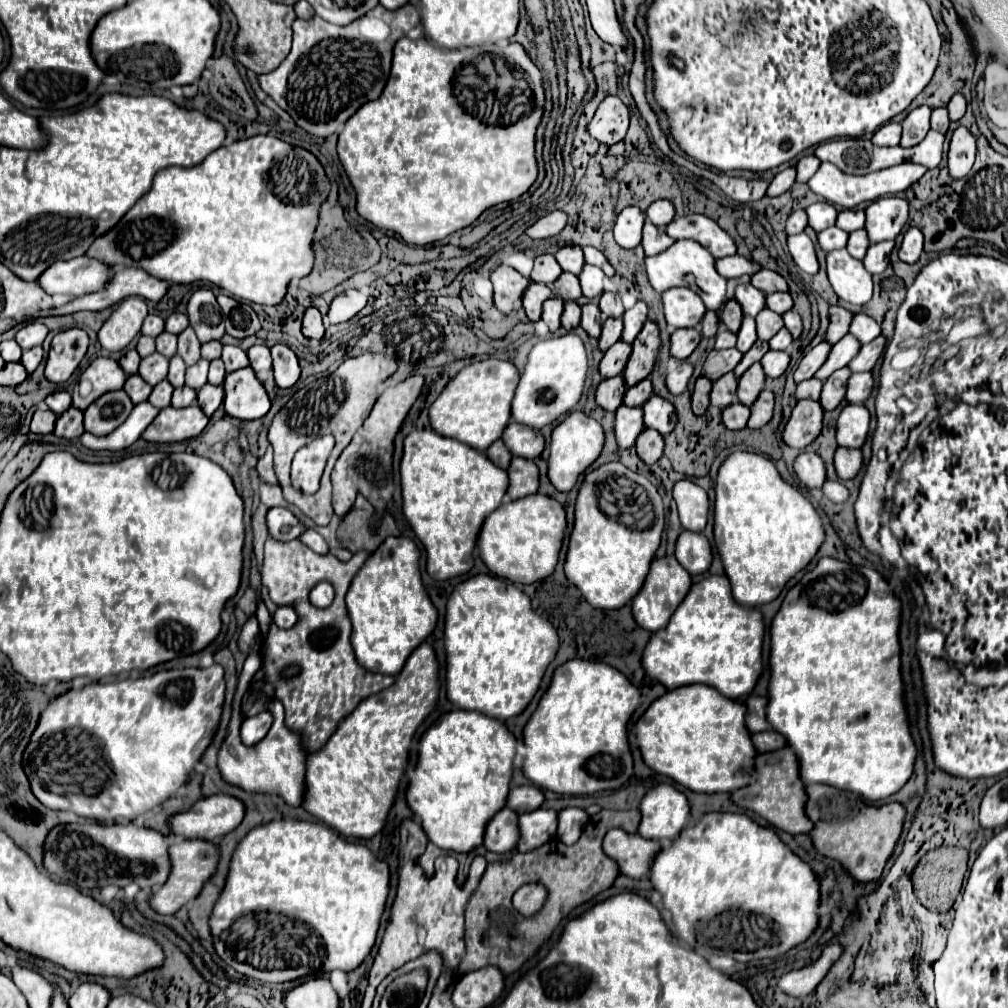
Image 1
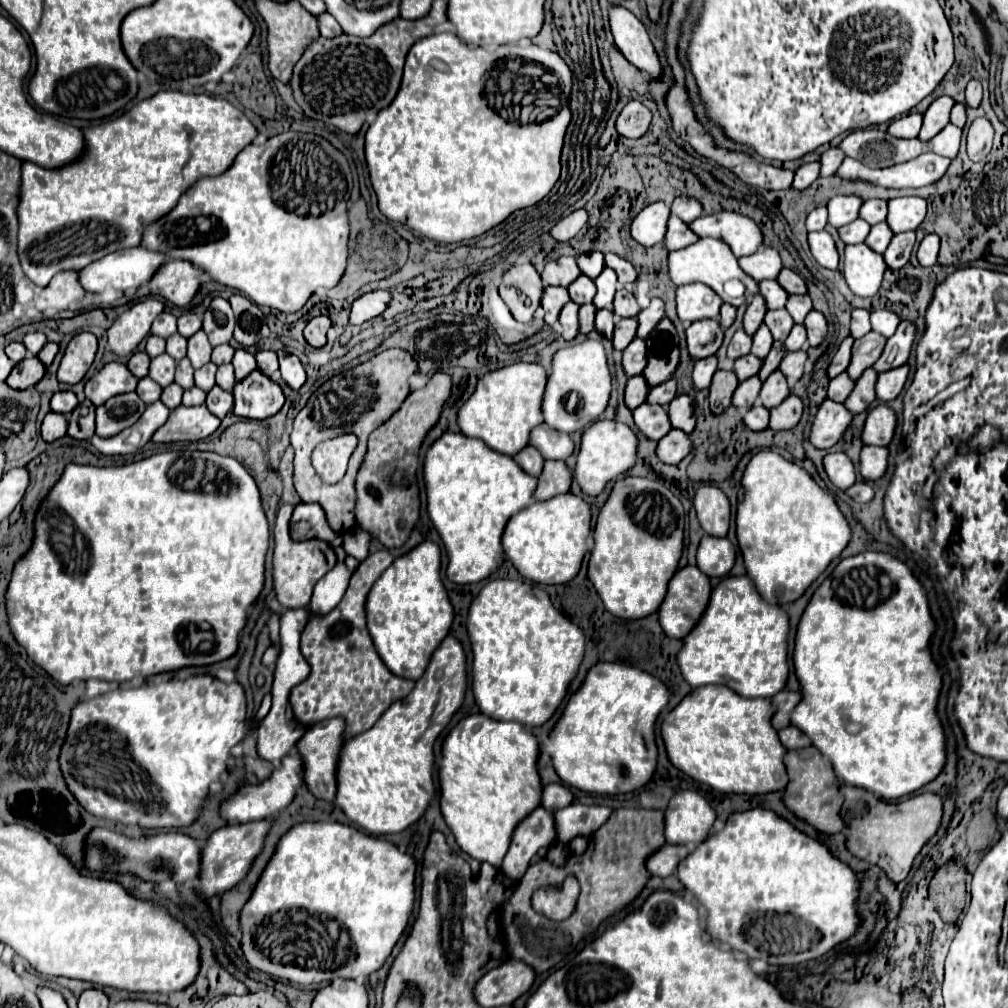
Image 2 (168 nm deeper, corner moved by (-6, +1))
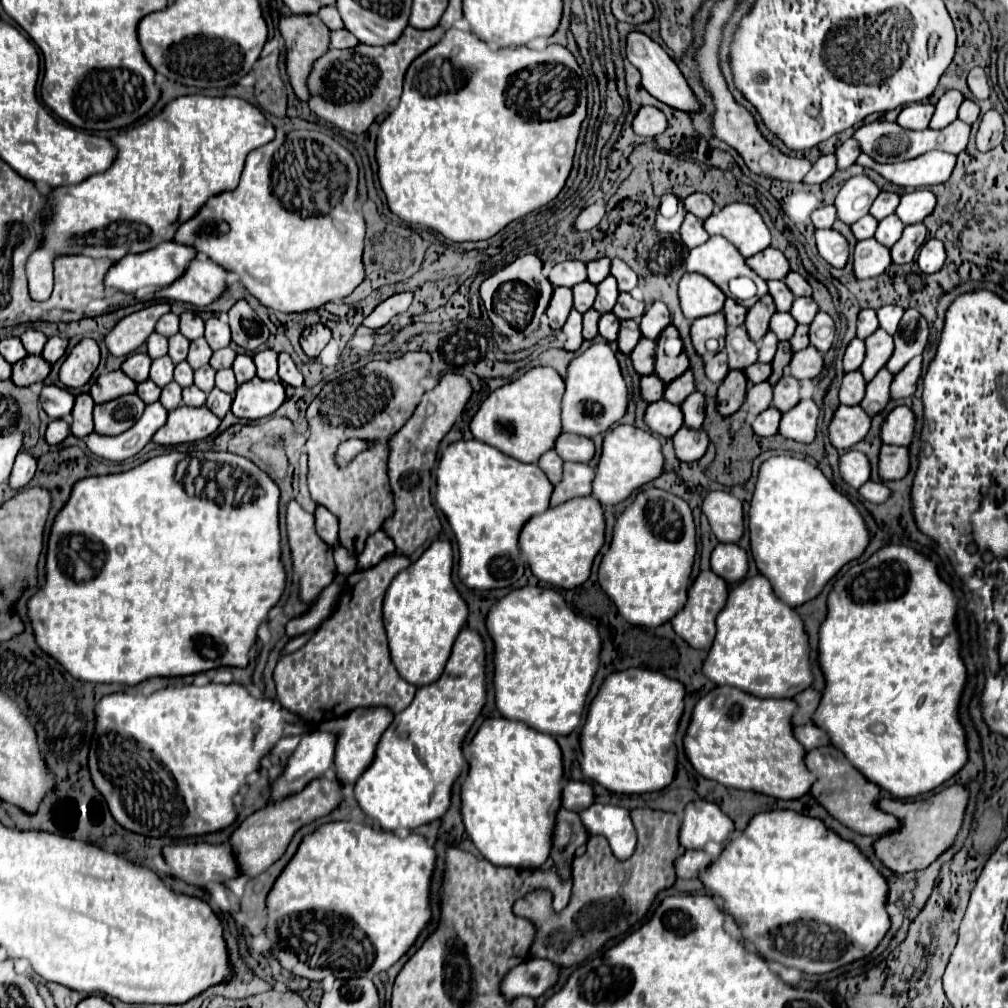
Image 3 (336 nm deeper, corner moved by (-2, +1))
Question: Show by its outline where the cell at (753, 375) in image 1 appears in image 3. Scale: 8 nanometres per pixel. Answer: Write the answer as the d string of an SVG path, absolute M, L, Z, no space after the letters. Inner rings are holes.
M784 374L782 380L774 386L772 406L776 406L780 412L788 412L798 402L800 402L800 384L790 374Z

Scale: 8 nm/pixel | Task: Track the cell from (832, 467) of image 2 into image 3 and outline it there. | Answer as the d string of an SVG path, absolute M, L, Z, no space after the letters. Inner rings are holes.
M856 450L846 452L840 458L840 474L852 488L860 488L862 484L866 484L870 480L870 474L872 474L868 456L862 452L856 452Z

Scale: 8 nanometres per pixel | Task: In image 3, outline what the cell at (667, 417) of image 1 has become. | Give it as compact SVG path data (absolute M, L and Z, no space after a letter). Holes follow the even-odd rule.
M694 392L692 396L688 396L688 400L682 404L684 424L688 428L700 428L704 422L704 408L706 408L706 398L702 392Z

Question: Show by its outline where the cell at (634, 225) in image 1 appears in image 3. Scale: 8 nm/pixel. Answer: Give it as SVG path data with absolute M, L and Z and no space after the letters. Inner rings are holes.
M672 198L674 204L678 204L674 210L668 210L668 206L662 206L662 210L656 216L656 230L658 232L678 232L684 216L686 216L686 208L682 206L682 202L676 202L676 198Z

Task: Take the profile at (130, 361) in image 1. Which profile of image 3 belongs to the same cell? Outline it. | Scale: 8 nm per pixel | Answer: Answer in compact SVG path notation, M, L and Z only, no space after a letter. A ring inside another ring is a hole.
M136 352L136 354L130 354L126 358L126 362L122 364L122 372L128 374L134 382L144 382L148 380L148 370L150 370L150 356L148 354L142 354L142 352Z

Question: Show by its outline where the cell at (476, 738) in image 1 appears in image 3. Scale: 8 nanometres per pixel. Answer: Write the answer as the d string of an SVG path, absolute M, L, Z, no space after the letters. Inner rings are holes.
M490 718L482 724L468 746L470 772L462 784L462 818L466 832L486 860L496 866L512 866L522 870L540 868L552 850L556 830L556 814L562 806L562 750L554 736L538 732L524 722L508 718Z

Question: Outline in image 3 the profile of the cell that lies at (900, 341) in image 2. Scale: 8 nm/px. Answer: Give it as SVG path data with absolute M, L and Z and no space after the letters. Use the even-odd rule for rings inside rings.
M908 308L900 320L900 328L894 336L894 354L892 358L888 360L886 368L896 374L900 372L914 356L922 354L926 344L928 344L928 336L930 336L930 328L928 328L928 322L926 318L914 310L914 308Z

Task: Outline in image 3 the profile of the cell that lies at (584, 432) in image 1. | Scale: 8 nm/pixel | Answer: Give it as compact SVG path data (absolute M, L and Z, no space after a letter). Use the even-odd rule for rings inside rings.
M616 426L610 434L604 436L602 456L596 466L596 478L592 484L592 496L596 496L602 504L620 504L632 494L640 490L640 486L660 478L664 474L664 454L662 444L656 436L652 436L646 430L640 430L636 426Z

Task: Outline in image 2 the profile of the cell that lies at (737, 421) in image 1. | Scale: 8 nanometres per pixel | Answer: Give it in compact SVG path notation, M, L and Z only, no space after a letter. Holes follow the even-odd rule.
M760 404L752 406L752 408L744 414L742 422L744 422L744 426L748 426L750 430L764 430L764 428L768 428L768 408L764 408L764 406L760 406Z

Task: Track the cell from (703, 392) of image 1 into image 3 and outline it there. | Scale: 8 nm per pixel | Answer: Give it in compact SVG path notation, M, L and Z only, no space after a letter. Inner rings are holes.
M730 370L722 386L718 388L718 412L722 416L734 414L744 404L746 392L748 392L746 374L742 370Z

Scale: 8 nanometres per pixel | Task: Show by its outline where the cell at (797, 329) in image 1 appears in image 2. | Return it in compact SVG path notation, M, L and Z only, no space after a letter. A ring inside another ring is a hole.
M810 310L806 320L804 320L804 326L806 326L806 332L808 332L810 346L818 346L826 336L826 320L824 320L824 316L820 312L816 312L816 310Z

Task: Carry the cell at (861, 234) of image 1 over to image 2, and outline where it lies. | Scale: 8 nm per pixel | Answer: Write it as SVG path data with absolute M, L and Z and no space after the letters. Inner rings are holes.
M880 222L880 224L876 224L876 226L870 228L870 234L868 234L868 238L866 238L864 242L866 242L874 252L882 254L882 252L886 250L886 246L888 246L888 242L890 242L892 236L894 236L894 234L890 232L888 224L886 224L886 222Z

